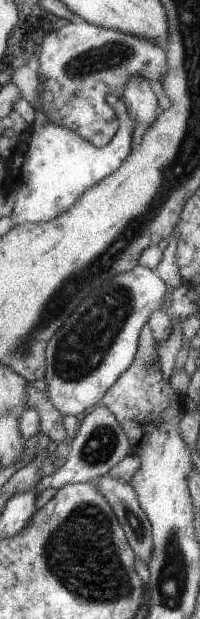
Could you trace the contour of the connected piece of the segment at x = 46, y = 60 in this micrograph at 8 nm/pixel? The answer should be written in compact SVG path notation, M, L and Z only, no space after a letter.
M85 21L67 24L65 28L47 34L41 44L41 54L37 52L37 59L40 64L37 74L41 78L41 86L39 86L41 108L39 111L43 112L51 122L75 131L95 148L109 144L119 126L119 120L106 100L107 96L114 94L119 97L120 95L115 92L121 92L121 88L133 76L141 76L149 82L158 81L163 84L163 74L169 70L166 52L159 44L139 38L139 36L123 34L119 30L101 28L101 26L95 26Z

